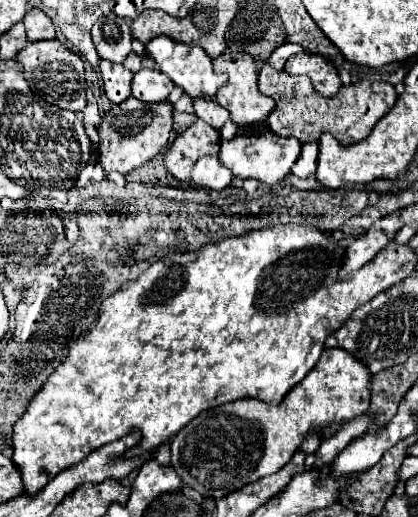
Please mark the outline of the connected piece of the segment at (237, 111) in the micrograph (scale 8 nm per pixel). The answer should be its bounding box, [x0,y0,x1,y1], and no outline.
[212,51,276,125]

